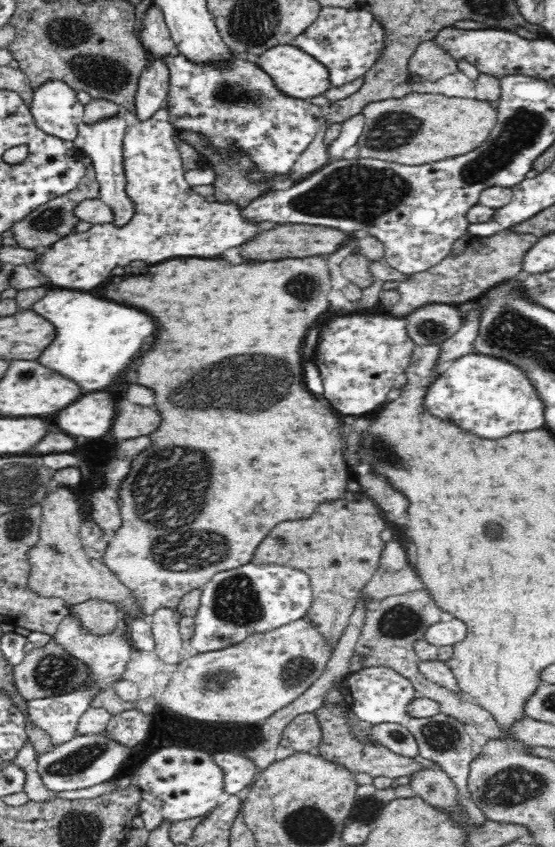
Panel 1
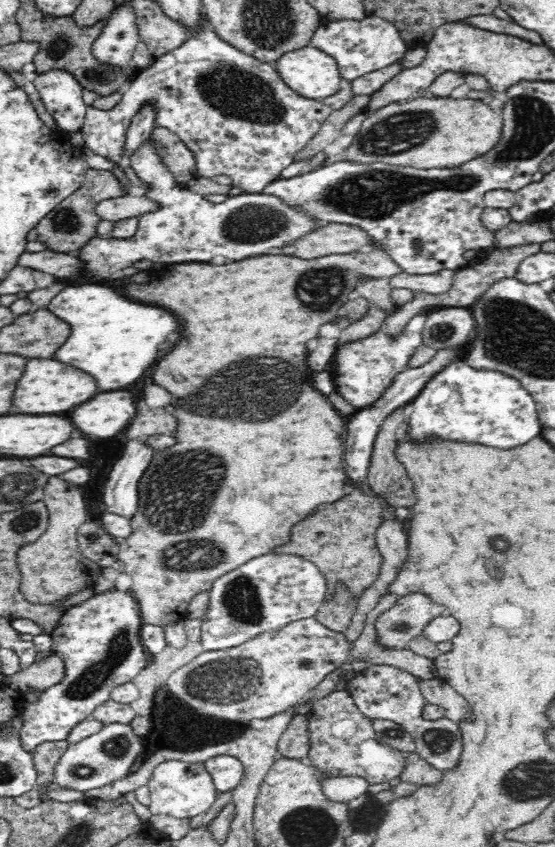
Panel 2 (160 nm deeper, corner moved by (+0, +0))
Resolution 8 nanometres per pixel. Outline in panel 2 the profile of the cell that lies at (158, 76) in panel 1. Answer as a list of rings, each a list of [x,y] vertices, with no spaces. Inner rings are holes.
[[[144,105],[131,120],[121,158],[126,162],[140,145],[151,138],[151,132],[154,129],[154,109],[150,105]]]

